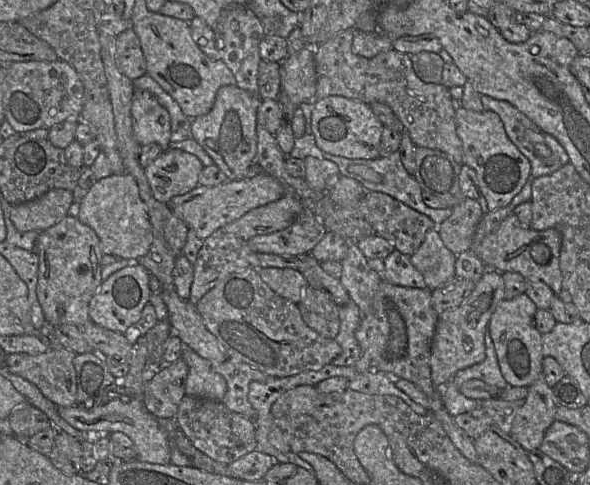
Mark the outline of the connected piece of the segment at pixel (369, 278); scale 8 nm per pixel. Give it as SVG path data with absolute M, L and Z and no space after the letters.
M345 239L348 242L348 252L341 261L342 273L339 280L362 315L371 305L382 276L370 269L368 259L359 250L356 242Z

